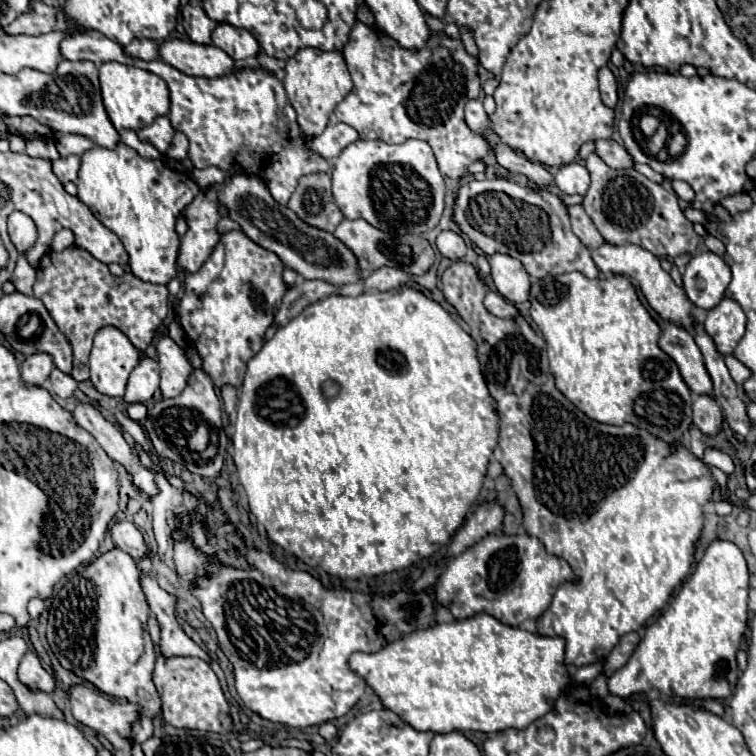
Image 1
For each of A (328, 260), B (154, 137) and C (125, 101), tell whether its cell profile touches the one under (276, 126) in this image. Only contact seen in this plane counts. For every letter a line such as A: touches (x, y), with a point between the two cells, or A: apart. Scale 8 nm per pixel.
A: touches (264, 186)
B: touches (171, 124)
C: touches (146, 70)

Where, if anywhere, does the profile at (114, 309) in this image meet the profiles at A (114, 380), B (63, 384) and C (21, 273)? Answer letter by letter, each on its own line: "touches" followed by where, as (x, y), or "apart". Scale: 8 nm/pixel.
A: touches (94, 337)
B: touches (74, 379)
C: touches (34, 281)

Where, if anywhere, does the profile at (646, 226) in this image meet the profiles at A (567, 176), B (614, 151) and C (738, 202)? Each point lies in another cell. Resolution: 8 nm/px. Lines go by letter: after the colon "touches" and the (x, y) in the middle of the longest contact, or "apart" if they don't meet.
A: touches (589, 177)
B: touches (608, 165)
C: apart

